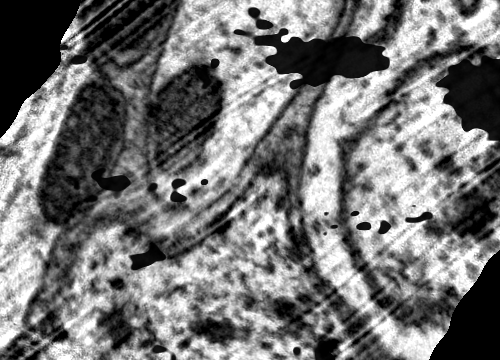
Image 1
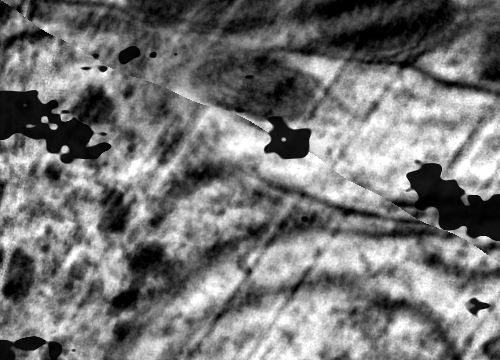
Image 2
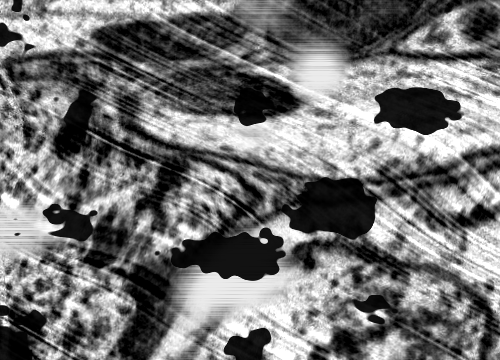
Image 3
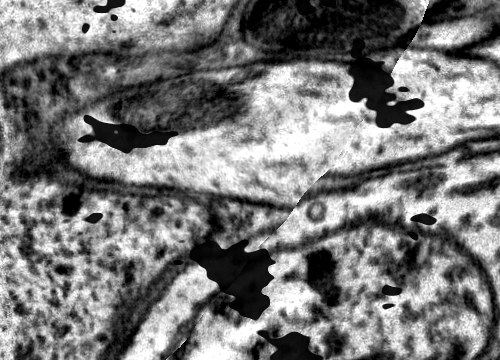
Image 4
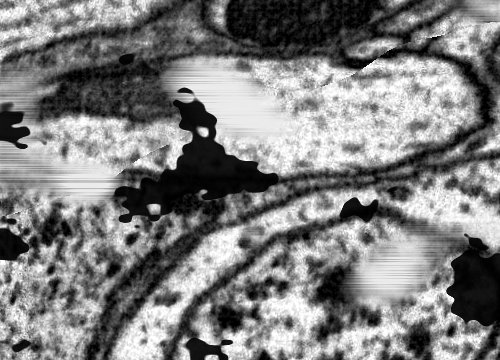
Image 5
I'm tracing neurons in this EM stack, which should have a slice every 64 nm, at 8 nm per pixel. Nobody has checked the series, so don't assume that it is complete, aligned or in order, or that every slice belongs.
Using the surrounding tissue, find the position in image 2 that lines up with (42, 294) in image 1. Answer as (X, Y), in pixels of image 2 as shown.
(64, 4)

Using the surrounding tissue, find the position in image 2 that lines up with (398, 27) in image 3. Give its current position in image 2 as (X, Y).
(420, 42)

